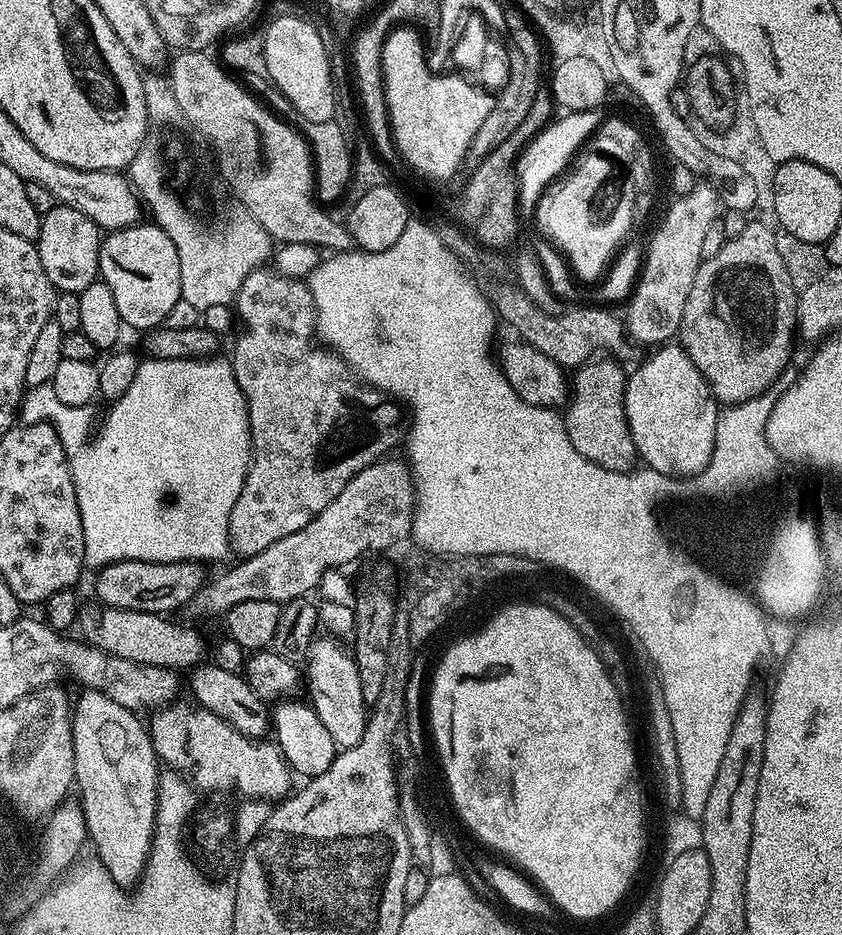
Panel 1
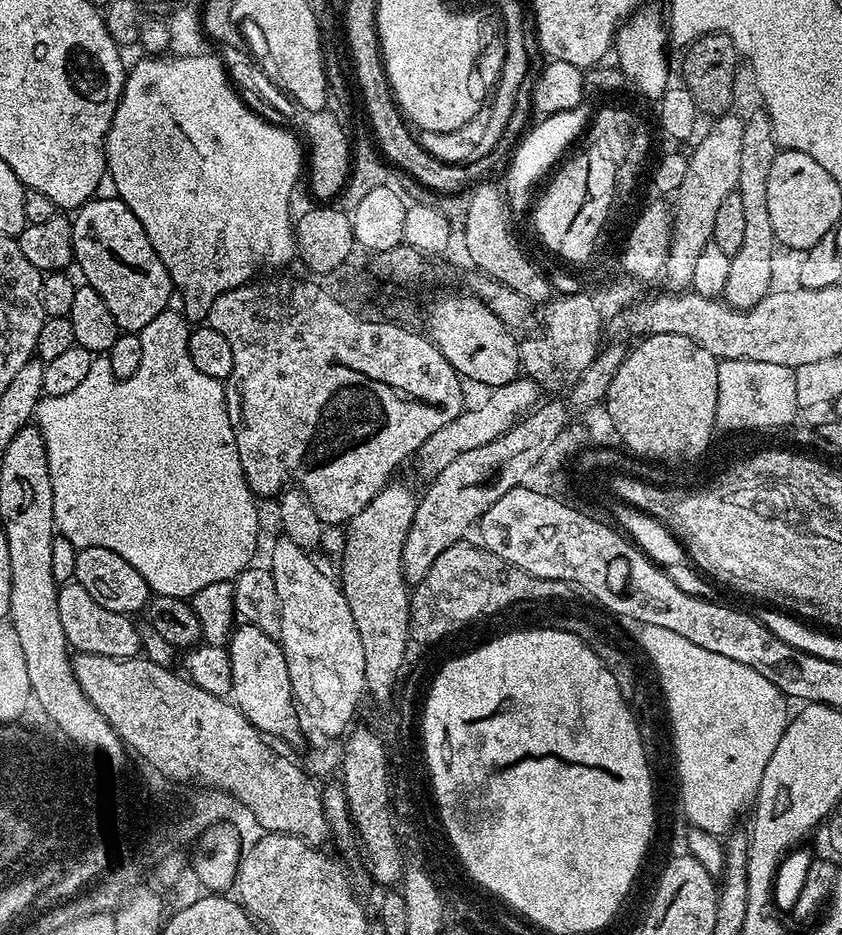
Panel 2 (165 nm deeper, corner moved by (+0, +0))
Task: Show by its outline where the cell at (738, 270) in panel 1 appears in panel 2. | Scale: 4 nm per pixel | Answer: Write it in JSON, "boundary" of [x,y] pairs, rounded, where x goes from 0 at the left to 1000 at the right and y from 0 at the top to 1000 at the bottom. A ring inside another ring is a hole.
{"boundary":[[[899,118],[893,125],[884,128],[881,143],[881,166],[878,167],[876,195],[873,205],[881,212],[884,222],[884,258],[876,272],[867,280],[867,294],[862,297],[859,320],[867,329],[894,329],[905,323],[919,304],[917,280],[923,268],[919,242],[914,242],[914,220],[910,220],[910,195],[914,191],[914,178],[924,161],[922,144],[911,120]]]}

